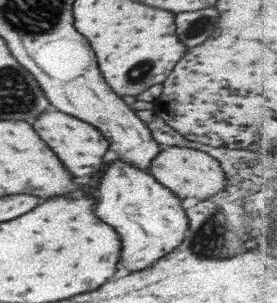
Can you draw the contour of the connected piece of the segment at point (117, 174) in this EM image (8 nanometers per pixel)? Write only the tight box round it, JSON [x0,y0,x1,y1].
[95,158,187,273]

